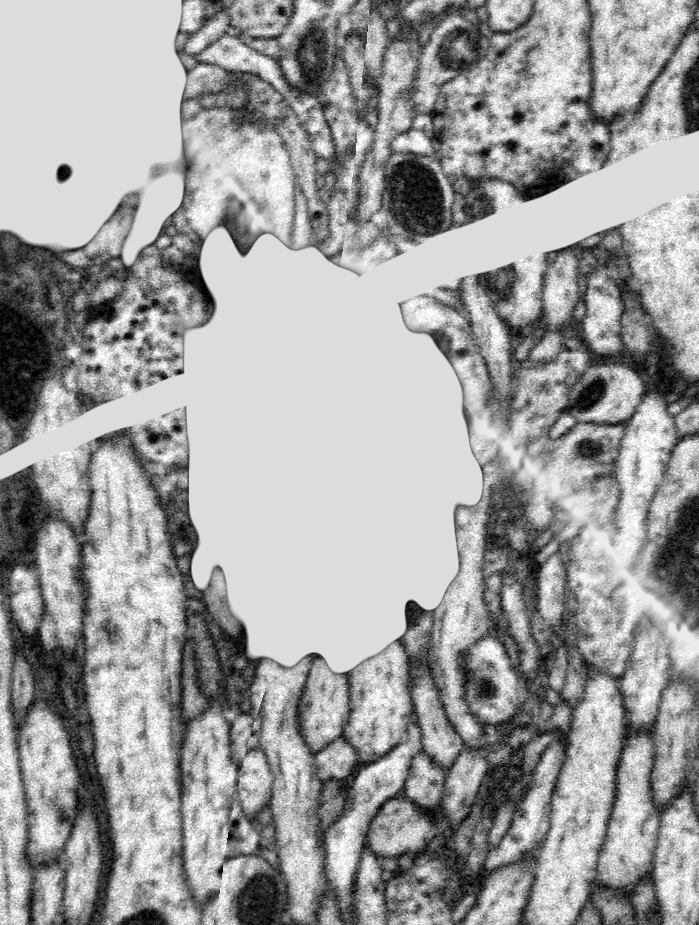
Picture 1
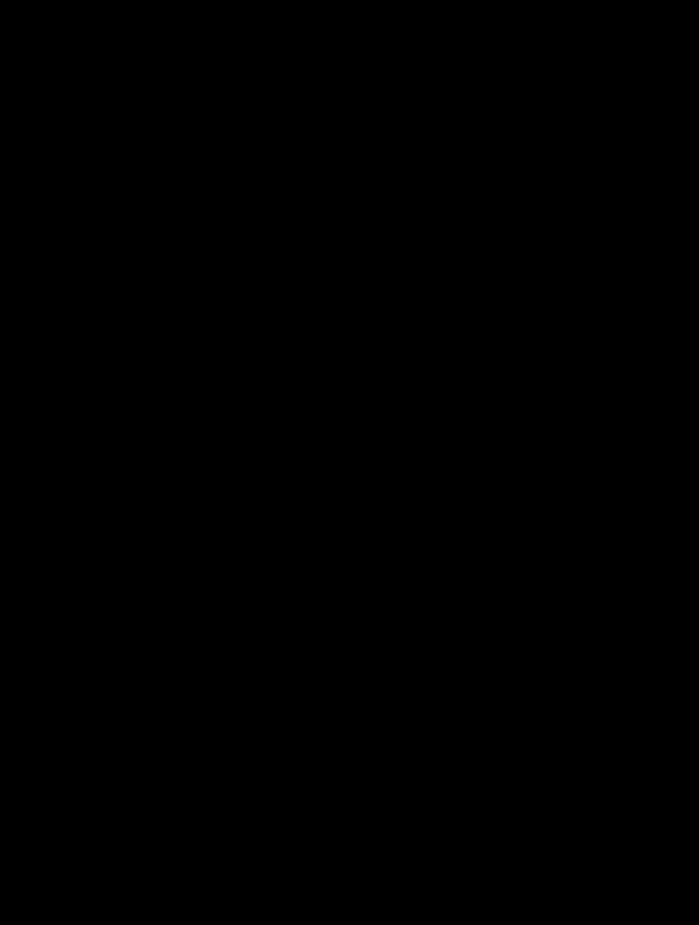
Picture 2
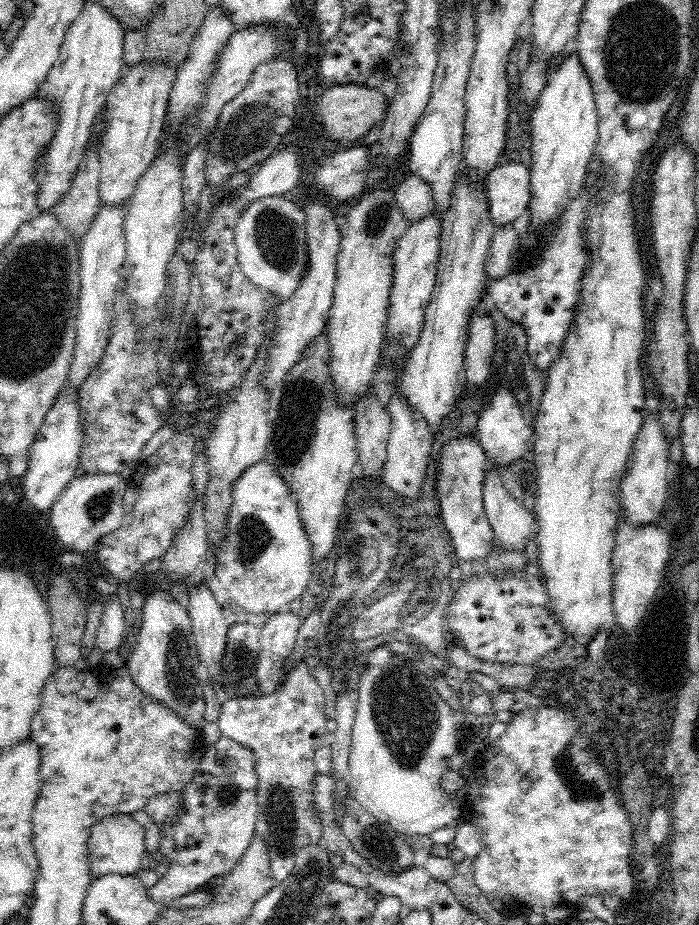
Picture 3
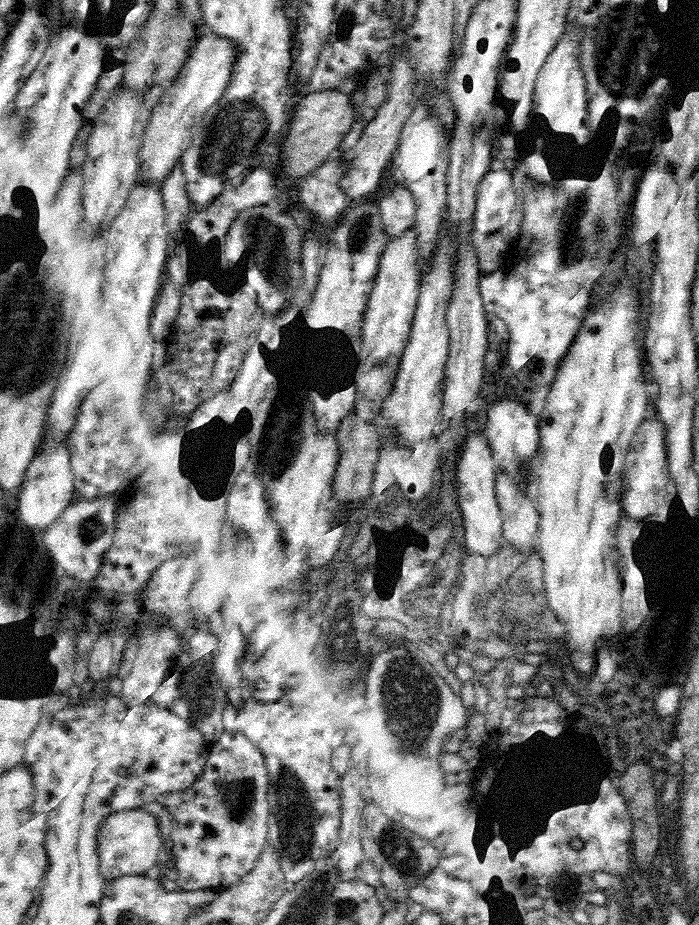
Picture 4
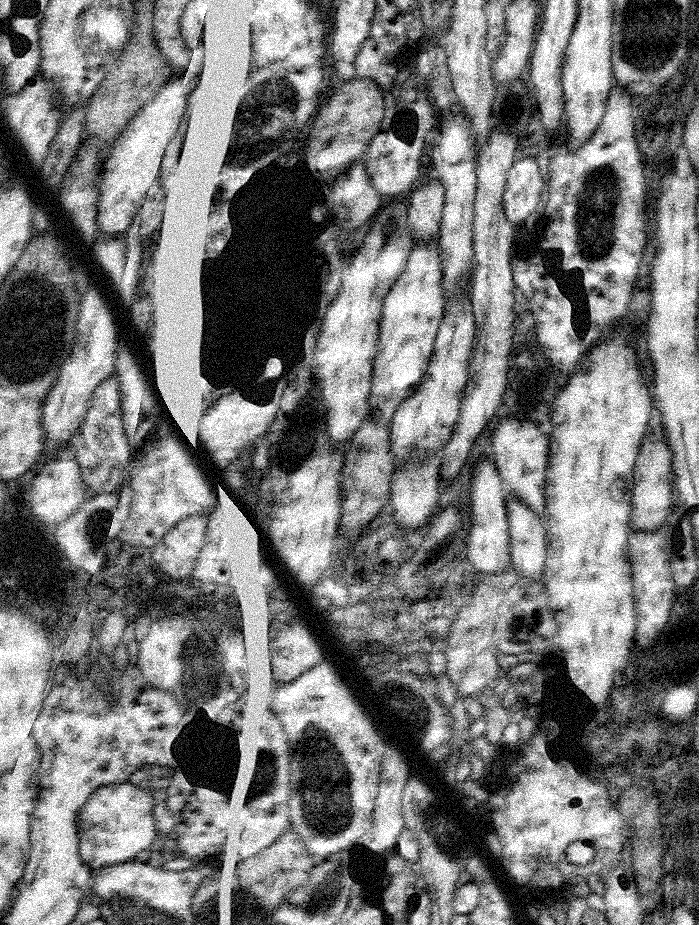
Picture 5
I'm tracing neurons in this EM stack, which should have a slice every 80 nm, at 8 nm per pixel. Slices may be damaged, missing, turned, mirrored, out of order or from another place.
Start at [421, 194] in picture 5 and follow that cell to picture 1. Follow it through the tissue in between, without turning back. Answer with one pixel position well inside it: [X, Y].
[334, 761]

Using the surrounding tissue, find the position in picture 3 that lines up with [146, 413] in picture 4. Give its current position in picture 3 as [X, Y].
[163, 408]

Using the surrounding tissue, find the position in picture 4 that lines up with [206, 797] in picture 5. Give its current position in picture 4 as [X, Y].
[202, 823]

